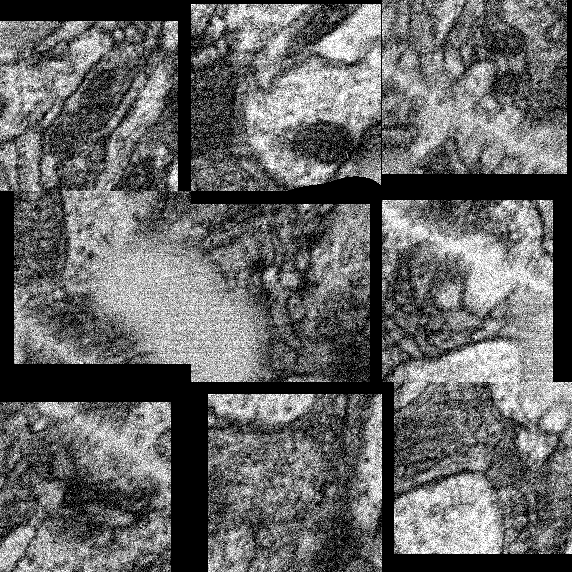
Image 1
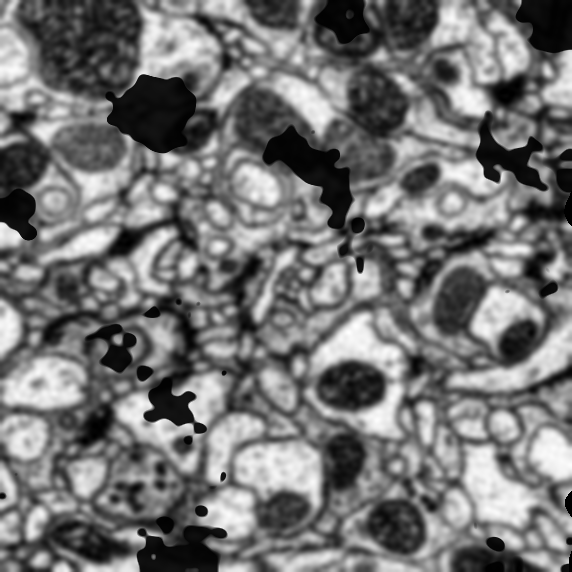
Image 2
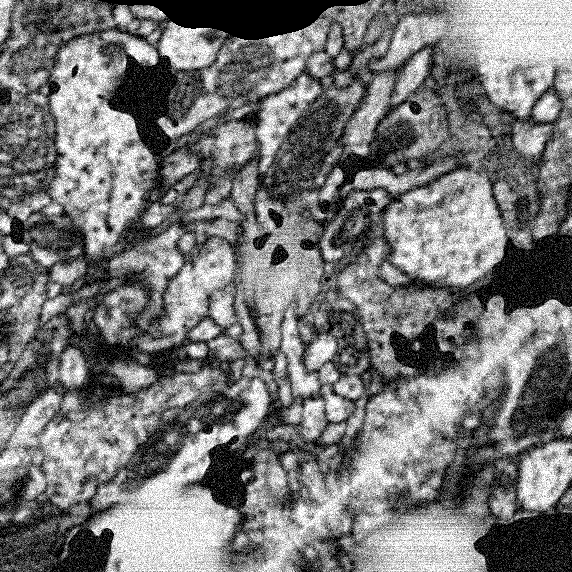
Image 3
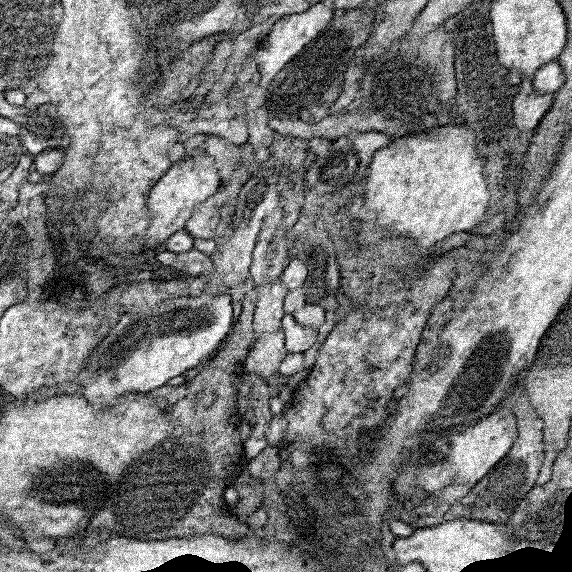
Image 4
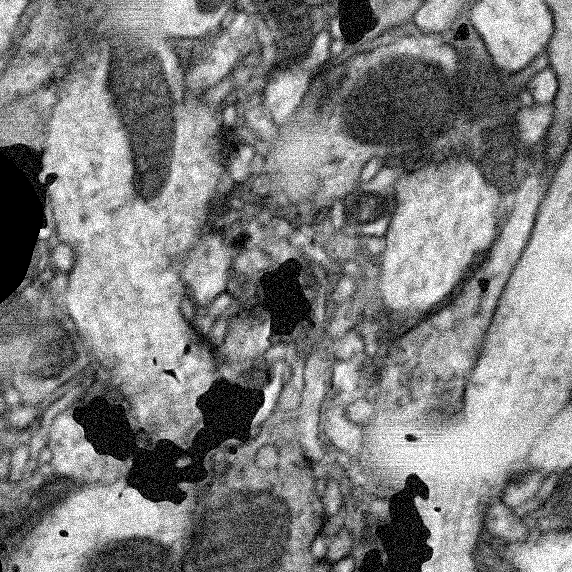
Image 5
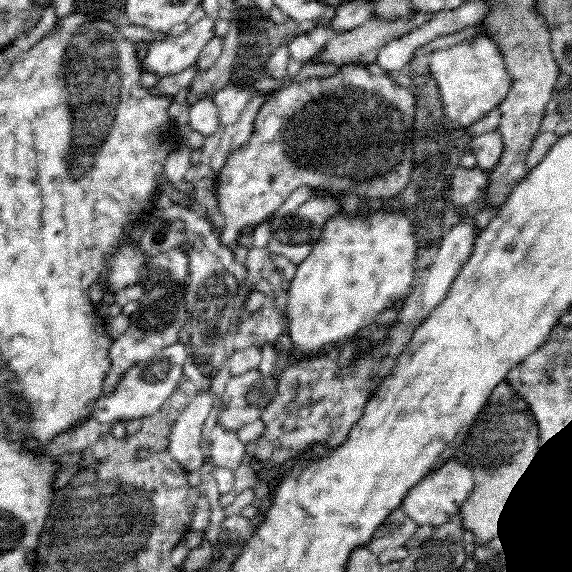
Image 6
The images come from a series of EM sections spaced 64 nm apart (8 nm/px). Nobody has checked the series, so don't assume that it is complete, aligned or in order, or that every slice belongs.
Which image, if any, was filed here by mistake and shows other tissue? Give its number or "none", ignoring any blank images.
2

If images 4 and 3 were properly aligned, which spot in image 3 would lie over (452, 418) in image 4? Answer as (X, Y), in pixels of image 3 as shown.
(519, 443)

